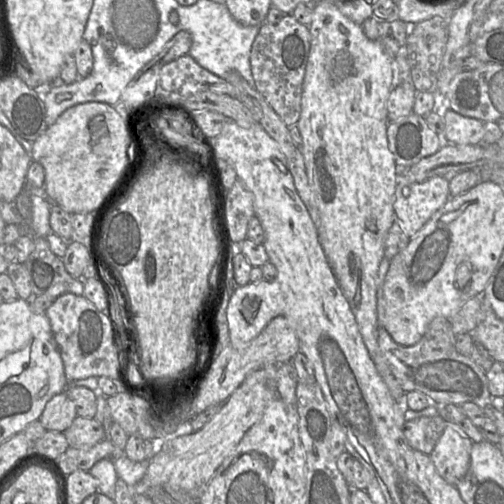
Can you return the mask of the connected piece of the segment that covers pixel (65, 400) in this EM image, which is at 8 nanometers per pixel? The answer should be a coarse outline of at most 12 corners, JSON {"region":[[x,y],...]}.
{"region":[[60,393],[39,421],[47,431],[64,432],[76,417],[74,403]]}

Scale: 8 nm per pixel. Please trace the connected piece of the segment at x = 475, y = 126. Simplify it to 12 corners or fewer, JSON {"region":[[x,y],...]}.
{"region":[[447,109],[444,142],[483,142],[484,122]]}

